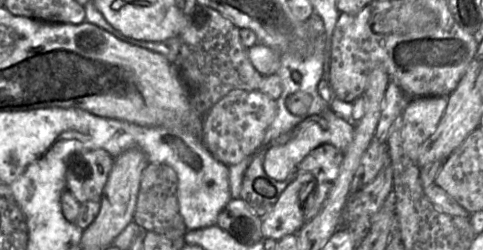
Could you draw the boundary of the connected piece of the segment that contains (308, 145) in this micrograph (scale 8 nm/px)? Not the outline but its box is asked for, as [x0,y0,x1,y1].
[263,123,328,181]

